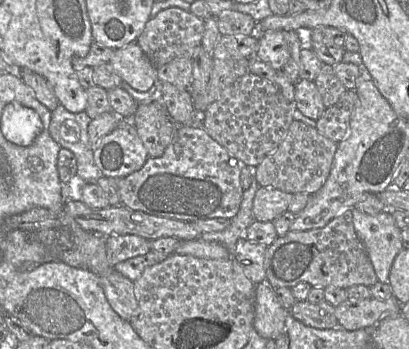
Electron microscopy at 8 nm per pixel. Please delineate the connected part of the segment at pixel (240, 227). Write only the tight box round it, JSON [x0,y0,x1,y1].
[200,177,259,258]

